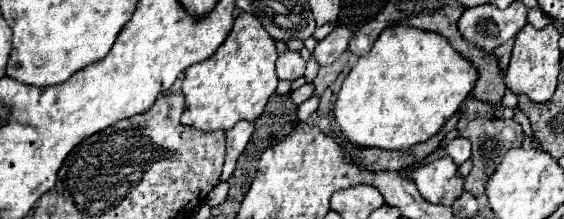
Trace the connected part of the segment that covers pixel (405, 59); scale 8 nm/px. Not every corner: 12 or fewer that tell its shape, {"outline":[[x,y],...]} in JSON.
{"outline":[[385,28],[335,118],[407,150],[459,110],[477,68],[441,34]]}

